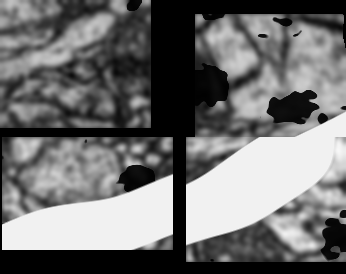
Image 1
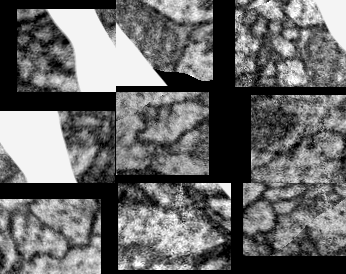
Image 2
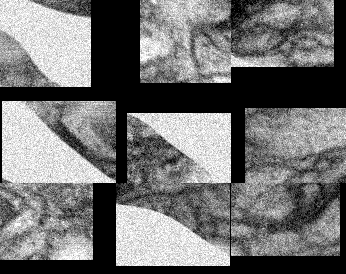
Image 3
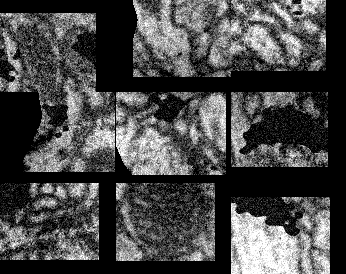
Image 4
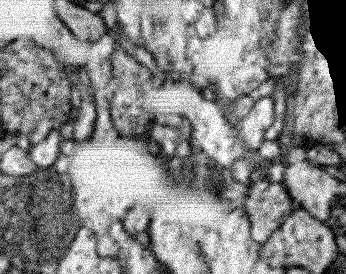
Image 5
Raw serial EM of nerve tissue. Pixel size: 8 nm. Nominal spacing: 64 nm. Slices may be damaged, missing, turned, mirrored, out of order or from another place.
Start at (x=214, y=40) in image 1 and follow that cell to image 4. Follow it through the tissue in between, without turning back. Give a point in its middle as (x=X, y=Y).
(x=224, y=53)

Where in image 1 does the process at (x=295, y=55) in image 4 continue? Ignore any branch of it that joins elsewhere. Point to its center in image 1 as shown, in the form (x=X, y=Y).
(x=21, y=149)

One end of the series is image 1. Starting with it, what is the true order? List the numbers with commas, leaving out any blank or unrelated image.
1, 5, 2, 3, 4

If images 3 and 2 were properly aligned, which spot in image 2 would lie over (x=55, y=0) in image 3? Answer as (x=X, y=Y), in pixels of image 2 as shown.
(x=264, y=106)

